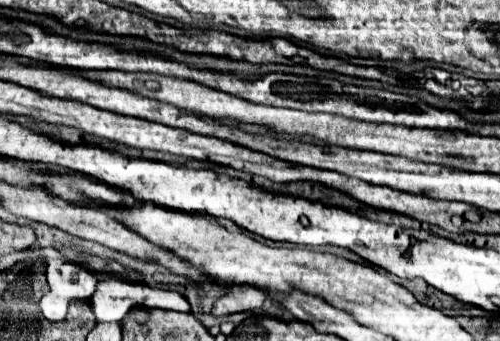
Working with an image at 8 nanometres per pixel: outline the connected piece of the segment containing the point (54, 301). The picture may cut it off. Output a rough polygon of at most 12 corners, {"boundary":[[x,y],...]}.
{"boundary":[[45,259],[49,293],[39,307],[63,321],[91,299],[97,275],[67,259]]}

